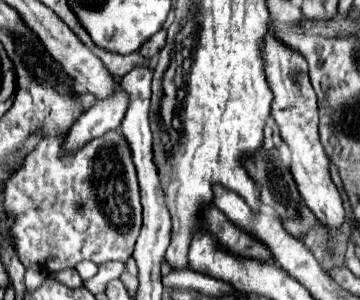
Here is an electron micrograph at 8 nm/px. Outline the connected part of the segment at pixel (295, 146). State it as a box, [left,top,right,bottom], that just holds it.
[260,32,344,232]

